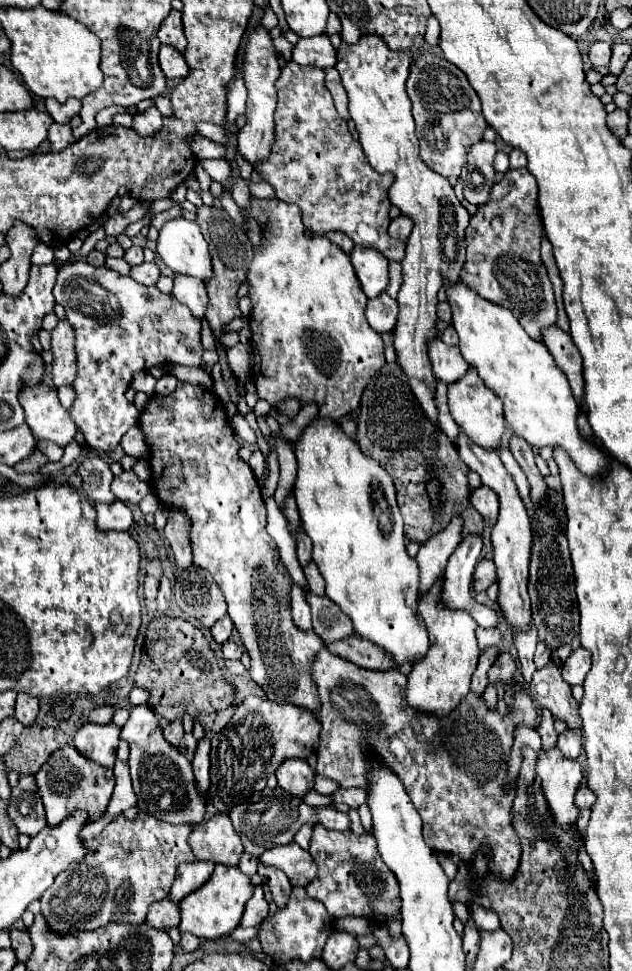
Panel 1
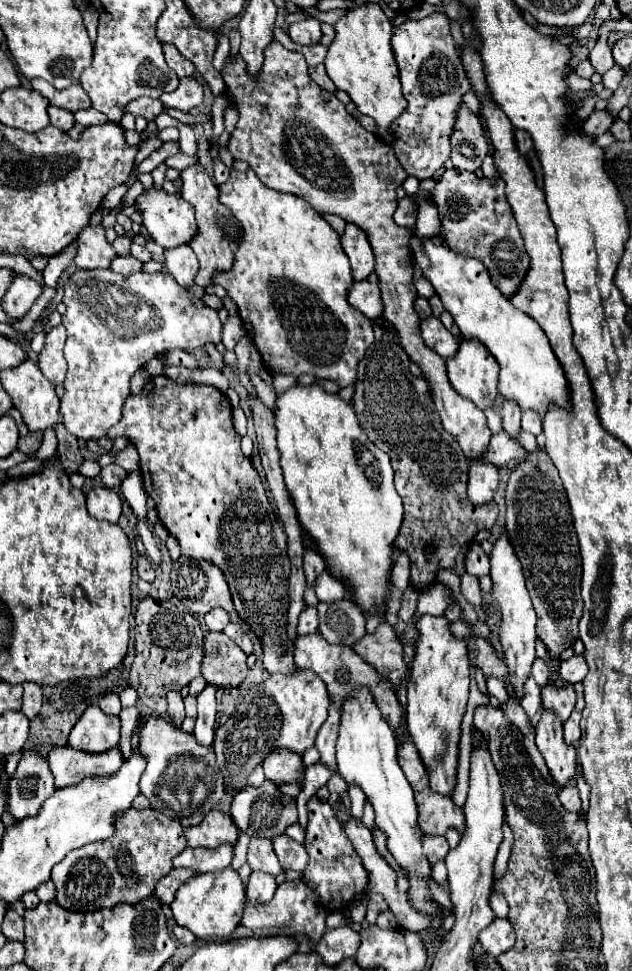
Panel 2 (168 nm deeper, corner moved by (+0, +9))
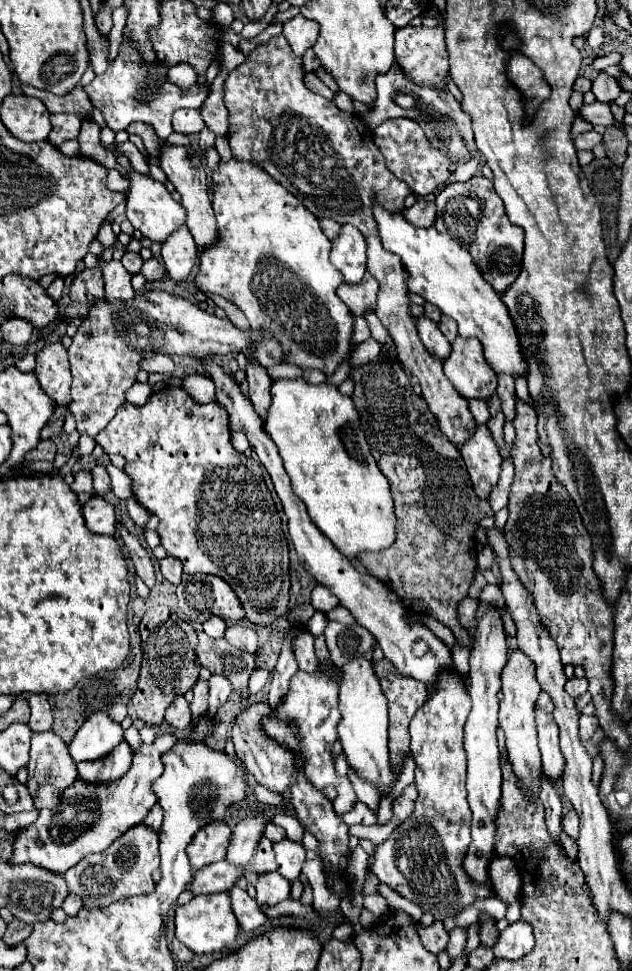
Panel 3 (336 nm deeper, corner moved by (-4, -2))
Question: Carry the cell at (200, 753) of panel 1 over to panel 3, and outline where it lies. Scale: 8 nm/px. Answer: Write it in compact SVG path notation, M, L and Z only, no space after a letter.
M213 673L209 679L209 711L217 713L231 693L233 693L233 687L229 679L225 679L225 675L221 673Z

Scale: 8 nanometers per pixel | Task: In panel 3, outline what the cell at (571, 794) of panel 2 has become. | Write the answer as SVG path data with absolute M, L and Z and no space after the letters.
M569 811L569 813L563 815L563 831L565 831L569 837L577 839L577 835L579 835L579 817L577 817L575 811Z

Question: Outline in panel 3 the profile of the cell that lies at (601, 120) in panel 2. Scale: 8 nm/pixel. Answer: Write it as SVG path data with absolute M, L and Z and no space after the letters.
M595 131L589 133L581 133L575 137L575 147L577 149L593 149L597 143L601 143L601 135Z

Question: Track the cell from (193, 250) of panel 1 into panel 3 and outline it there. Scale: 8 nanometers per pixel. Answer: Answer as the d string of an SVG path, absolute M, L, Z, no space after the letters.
M127 169L125 179L129 179L129 189L125 193L125 199L127 199L125 215L127 215L127 219L133 223L135 229L139 229L151 241L163 243L179 225L185 223L185 209L181 207L181 203L173 201L173 197L165 189L165 185L155 181L151 175L143 175L135 169Z

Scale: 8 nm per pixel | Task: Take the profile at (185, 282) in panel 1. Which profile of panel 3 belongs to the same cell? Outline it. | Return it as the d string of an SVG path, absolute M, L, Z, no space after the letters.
M181 225L177 231L173 231L173 235L169 235L169 239L165 239L161 257L173 281L181 281L191 273L197 259L197 245L185 225Z

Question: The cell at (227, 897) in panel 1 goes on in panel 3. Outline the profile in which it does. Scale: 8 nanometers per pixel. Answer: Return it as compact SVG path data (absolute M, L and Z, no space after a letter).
M227 893L195 895L187 905L179 905L175 909L173 923L175 923L175 937L197 955L229 949L235 943L239 931L239 923L231 911L231 901Z

